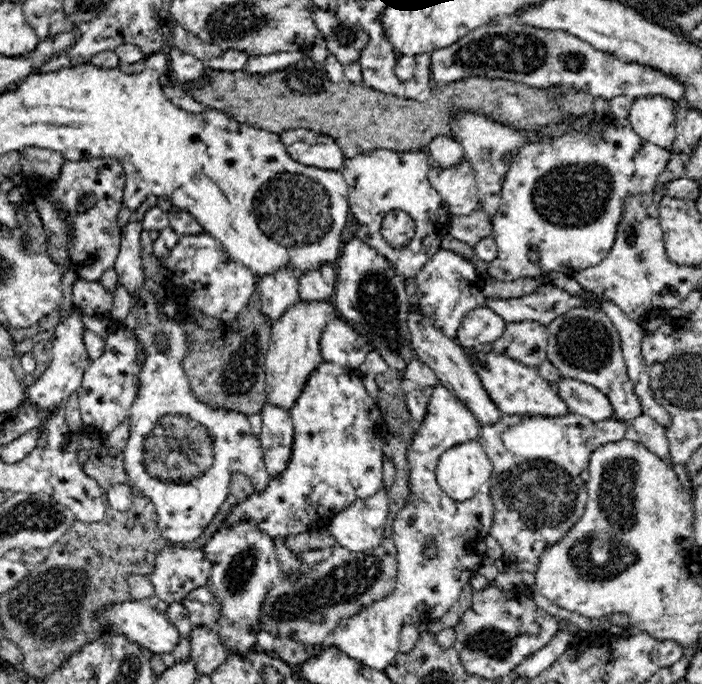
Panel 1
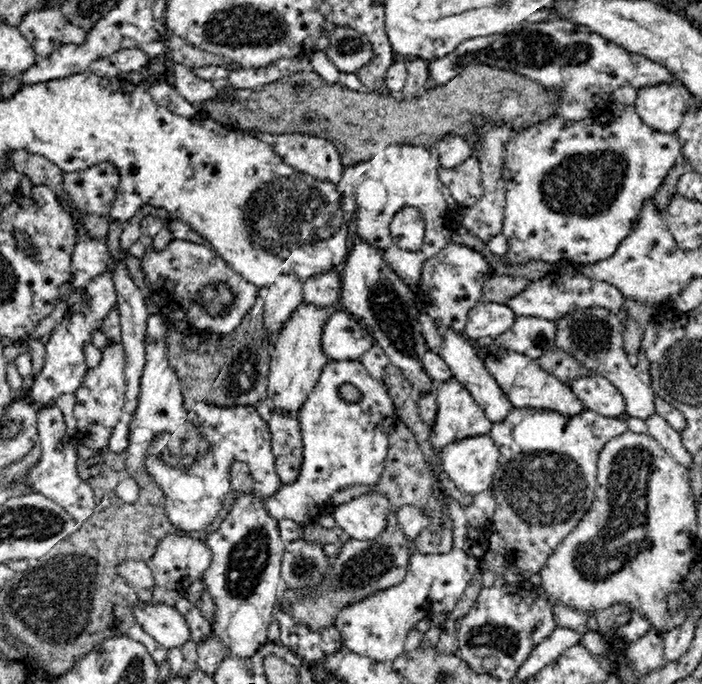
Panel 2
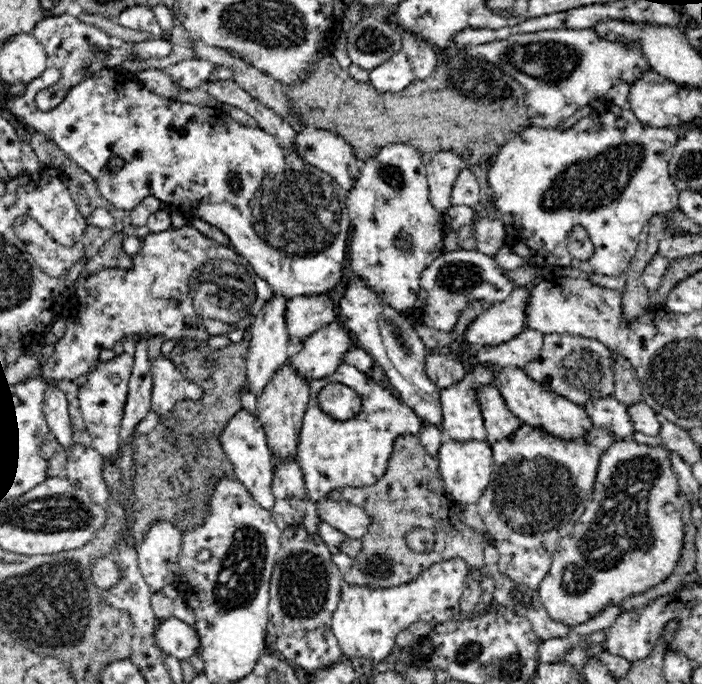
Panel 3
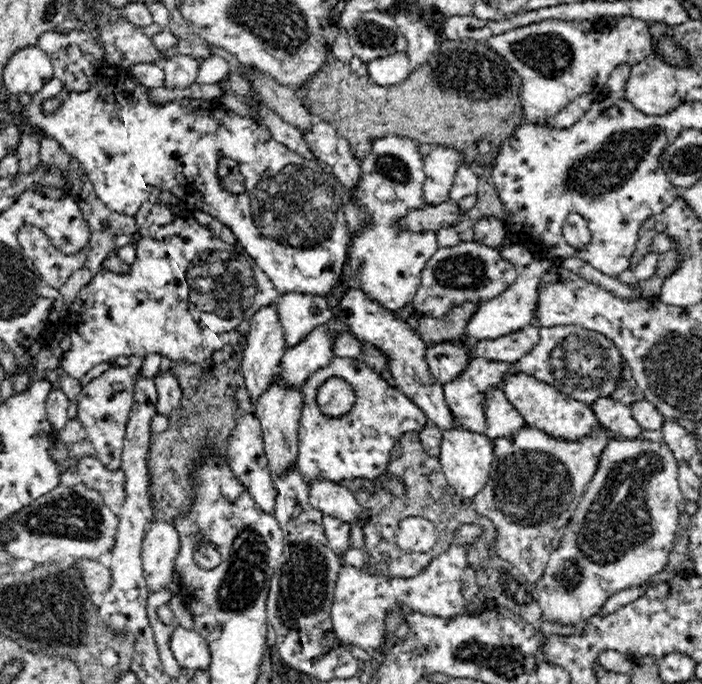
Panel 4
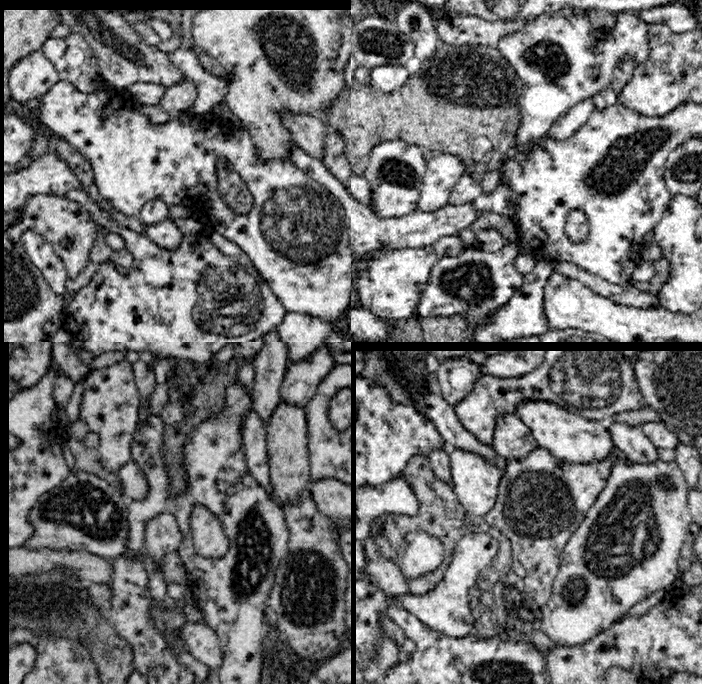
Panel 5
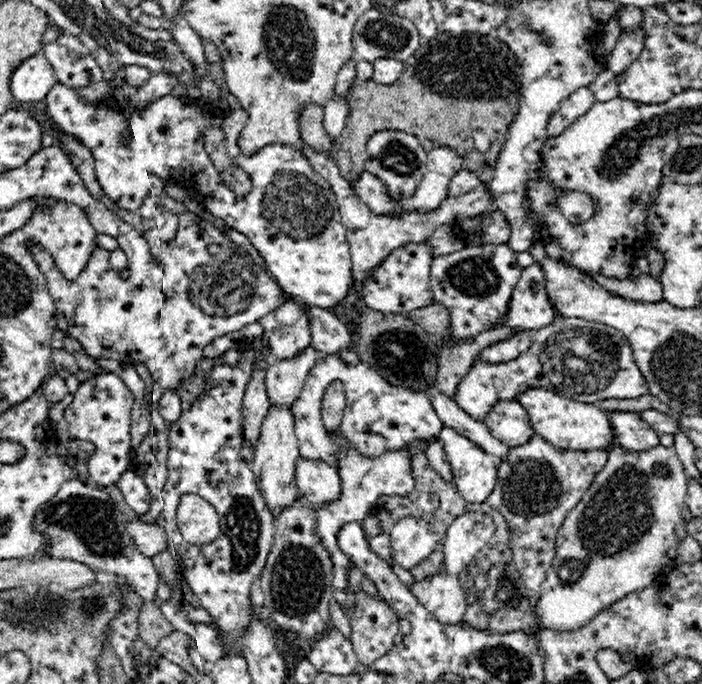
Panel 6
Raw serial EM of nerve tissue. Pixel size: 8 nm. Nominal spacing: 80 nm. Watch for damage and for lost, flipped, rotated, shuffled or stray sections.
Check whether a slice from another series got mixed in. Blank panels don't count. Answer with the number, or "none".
none

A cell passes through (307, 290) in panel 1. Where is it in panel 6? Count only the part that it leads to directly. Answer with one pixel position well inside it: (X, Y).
(288, 329)

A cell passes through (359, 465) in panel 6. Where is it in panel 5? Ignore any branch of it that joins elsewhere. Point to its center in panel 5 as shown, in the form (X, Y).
(396, 497)

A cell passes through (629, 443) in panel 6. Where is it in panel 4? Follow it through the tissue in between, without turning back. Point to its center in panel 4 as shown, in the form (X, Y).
(617, 418)

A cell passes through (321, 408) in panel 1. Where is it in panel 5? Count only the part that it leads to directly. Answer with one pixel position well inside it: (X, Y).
(387, 436)

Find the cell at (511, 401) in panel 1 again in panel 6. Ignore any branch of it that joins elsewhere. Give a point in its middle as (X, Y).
(567, 425)

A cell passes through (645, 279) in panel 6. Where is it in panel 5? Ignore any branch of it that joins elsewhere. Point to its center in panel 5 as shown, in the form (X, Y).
(629, 295)

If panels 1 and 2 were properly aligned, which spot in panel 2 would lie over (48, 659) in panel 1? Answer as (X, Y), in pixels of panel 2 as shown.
(54, 652)

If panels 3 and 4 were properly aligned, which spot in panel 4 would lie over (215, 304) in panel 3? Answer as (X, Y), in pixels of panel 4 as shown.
(213, 297)

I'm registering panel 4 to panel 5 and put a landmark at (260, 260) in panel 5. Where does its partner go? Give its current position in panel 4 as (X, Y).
(254, 244)

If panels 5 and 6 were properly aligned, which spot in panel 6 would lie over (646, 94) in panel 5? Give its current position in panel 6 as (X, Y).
(646, 86)

